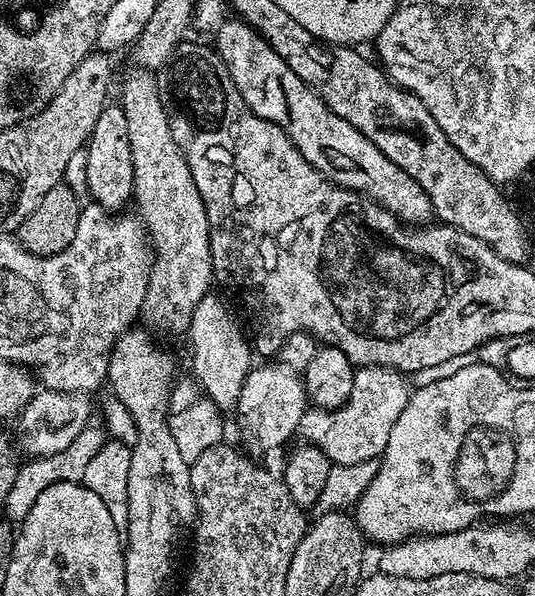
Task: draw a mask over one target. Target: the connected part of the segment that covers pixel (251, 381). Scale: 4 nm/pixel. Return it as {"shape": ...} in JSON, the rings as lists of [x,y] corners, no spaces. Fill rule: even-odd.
{"shape":[[[282,365],[253,367],[247,374],[234,407],[236,422],[243,438],[262,450],[272,450],[294,438],[300,420],[308,409],[301,375]]]}

